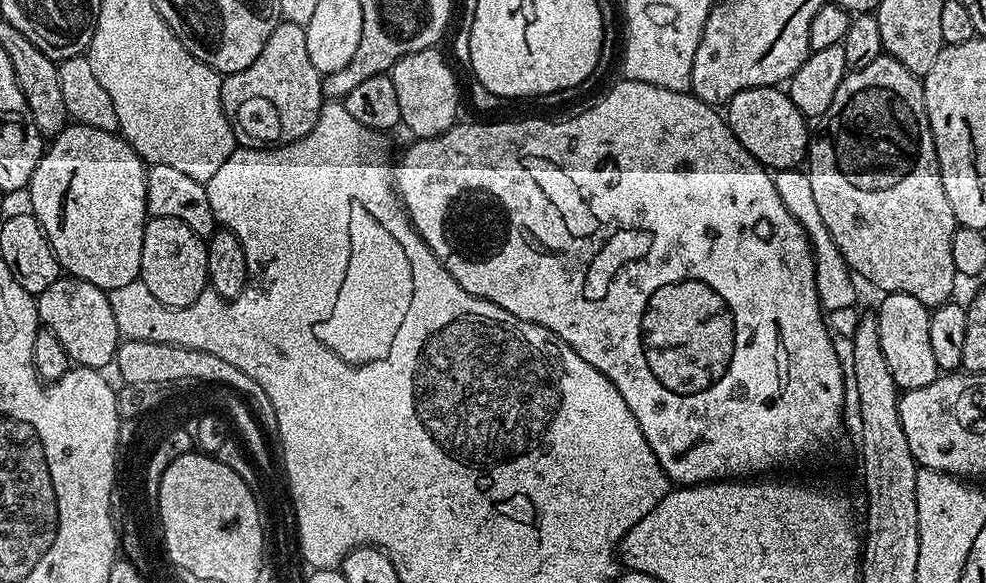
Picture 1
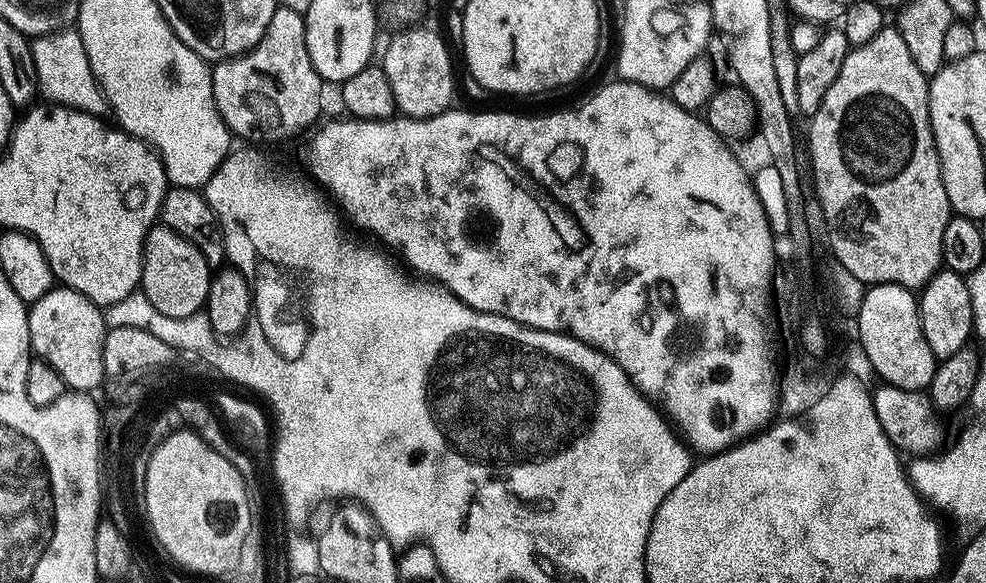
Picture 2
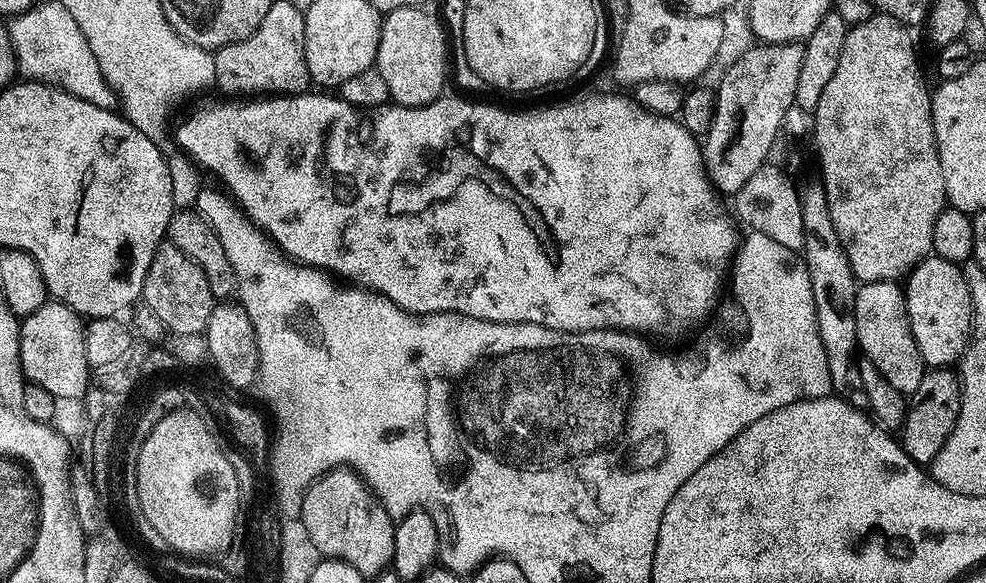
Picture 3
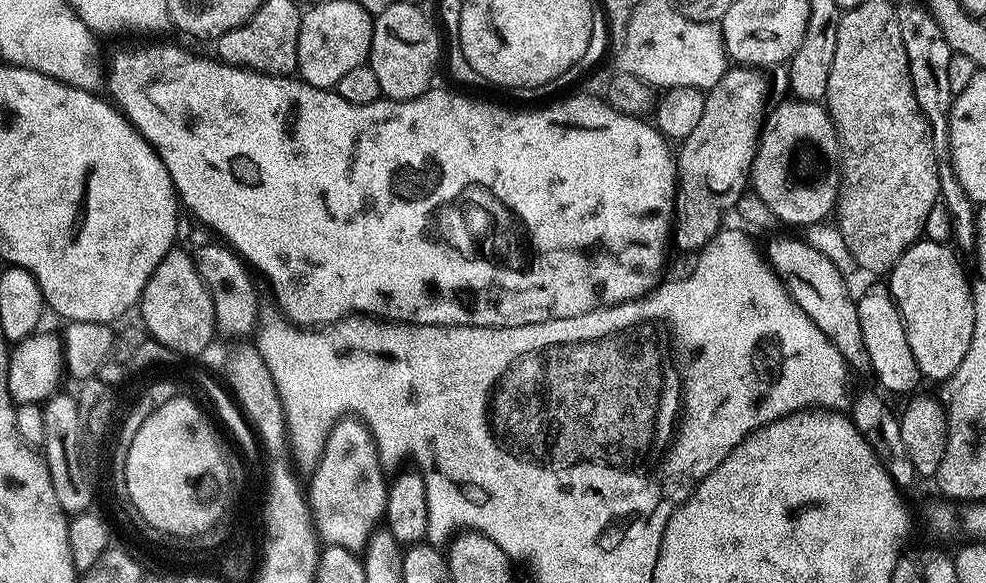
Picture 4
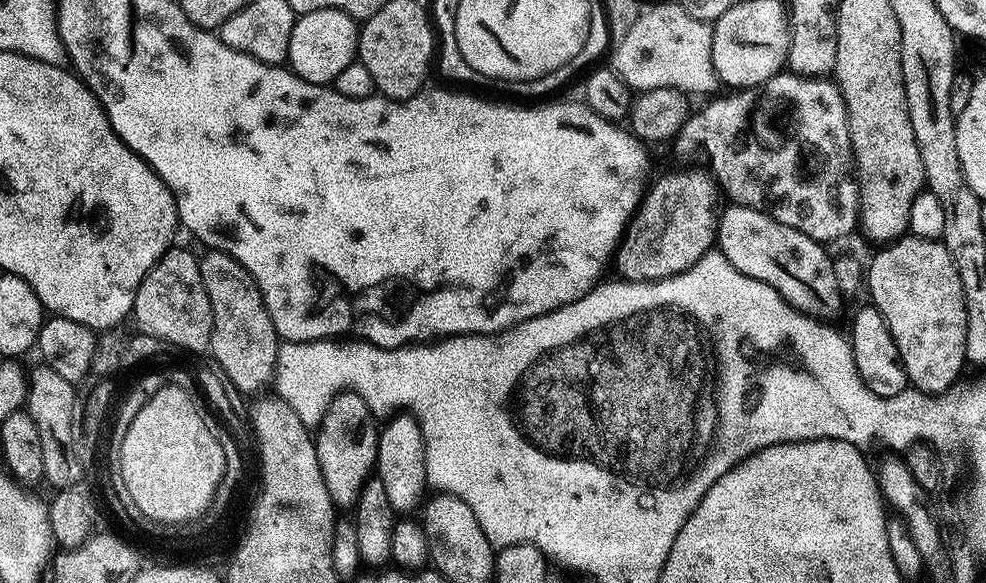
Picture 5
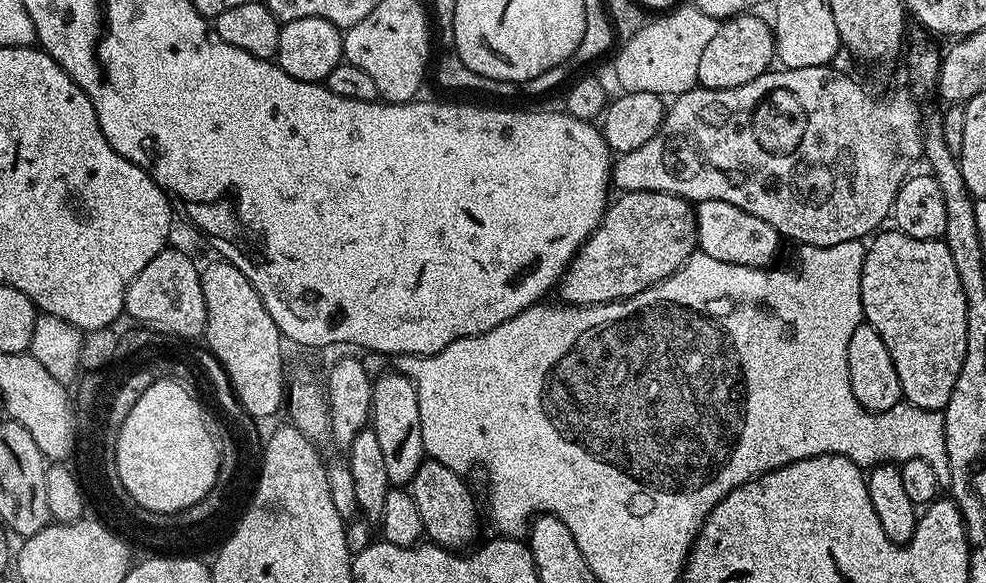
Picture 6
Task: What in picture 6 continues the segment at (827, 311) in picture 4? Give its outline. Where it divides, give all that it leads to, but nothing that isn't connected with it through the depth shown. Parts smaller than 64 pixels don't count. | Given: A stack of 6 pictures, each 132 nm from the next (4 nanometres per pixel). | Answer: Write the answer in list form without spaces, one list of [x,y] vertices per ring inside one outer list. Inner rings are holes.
[[[701,200],[695,205],[694,211],[697,249],[710,254],[710,258],[718,258],[718,262],[730,262],[751,268],[768,268],[775,261],[772,259],[780,252],[780,232],[774,230],[774,226],[762,222],[762,218],[754,218],[754,214],[746,214],[746,210],[730,206],[730,202]]]

